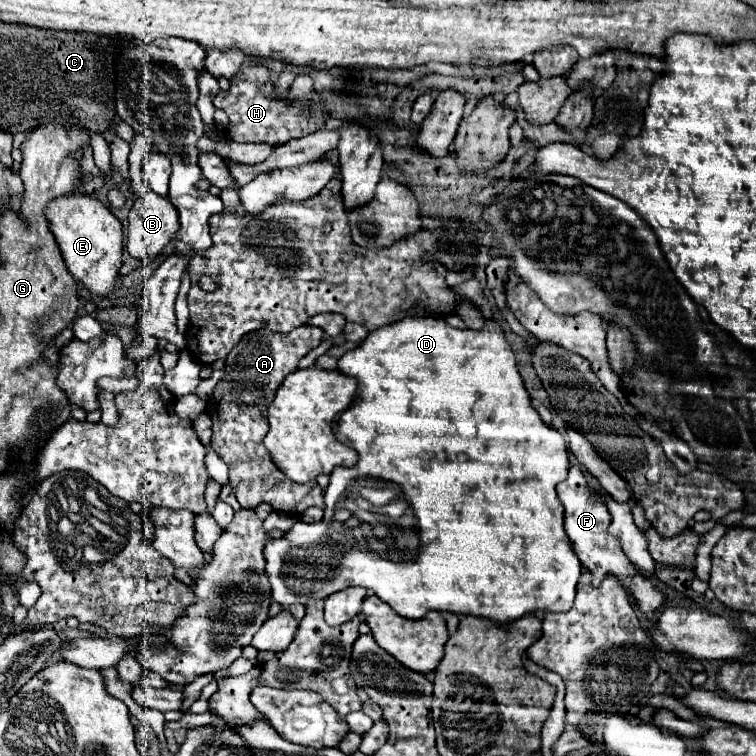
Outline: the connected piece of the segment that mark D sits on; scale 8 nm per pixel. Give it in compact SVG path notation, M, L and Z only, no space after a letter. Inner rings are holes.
M404 318L404 320L400 320L400 322L394 322L394 324L390 324L390 326L382 326L382 328L378 328L378 330L374 330L374 332L370 332L370 334L368 334L368 338L366 338L366 340L364 340L364 342L362 342L362 344L360 344L360 346L358 346L358 348L354 348L354 350L350 350L350 352L346 352L346 354L344 354L344 356L342 356L342 358L340 358L340 362L338 362L338 370L340 370L340 372L344 372L344 374L348 374L348 376L354 376L354 378L356 378L356 380L358 380L358 390L360 390L360 398L358 398L358 400L356 400L356 404L352 404L352 406L350 406L350 408L348 408L348 410L346 410L346 412L342 412L342 414L340 414L340 416L338 416L338 420L334 420L334 424L332 424L332 430L334 430L334 436L336 436L336 440L338 440L338 442L342 442L342 444L346 444L346 446L350 446L350 448L354 448L354 450L356 450L356 452L358 452L358 462L356 462L356 464L354 464L354 466L350 466L350 468L334 468L334 472L332 472L332 476L330 476L330 478L332 478L332 480L330 480L330 484L328 484L328 488L326 488L326 494L324 494L324 502L326 502L326 508L324 508L324 520L322 520L322 522L316 522L316 524L306 524L306 522L302 522L302 520L298 520L298 522L296 522L296 524L294 524L294 526L292 526L292 530L290 530L290 532L286 532L286 534L284 534L284 536L282 536L282 538L280 538L280 540L270 540L270 542L268 542L268 544L266 544L266 576L268 576L268 580L270 580L270 584L272 584L272 596L274 596L274 600L276 600L276 602L278 602L278 604L282 604L282 606L284 606L284 608L288 608L288 606L290 606L290 604L294 604L294 602L304 602L304 604L306 604L306 602L308 602L308 600L316 600L316 598L328 598L328 596L330 596L330 594L334 594L334 592L340 592L340 590L344 590L344 588L348 588L348 586L362 586L362 588L368 588L368 590L372 590L372 592L374 592L374 594L376 594L376 596L378 596L378 598L380 598L380 600L382 600L382 602L386 602L386 604L388 604L388 606L390 606L390 608L392 608L392 610L394 610L394 612L396 612L396 614L398 614L398 616L402 616L402 618L408 618L408 620L420 620L420 618L422 618L422 616L426 616L426 612L430 612L430 610L438 610L438 612L442 612L442 610L444 610L444 612L452 612L452 614L468 614L468 616L478 616L478 618L486 618L486 620L490 620L490 622L494 622L494 624L510 624L510 622L512 622L512 620L514 620L514 618L516 618L516 620L518 620L518 618L522 618L522 616L526 616L526 614L538 614L538 612L566 612L566 610L570 610L570 608L572 608L572 602L574 602L574 596L576 596L576 584L578 584L578 578L580 578L580 574L582 574L582 564L580 564L580 560L578 560L578 558L576 558L576 556L574 556L574 550L572 550L572 544L570 544L570 540L568 540L568 536L566 536L566 530L564 530L564 524L562 524L562 520L564 520L564 512L562 512L562 504L560 504L560 500L558 500L558 496L556 496L556 484L558 484L558 482L562 482L562 480L566 480L566 476L568 476L568 466L570 466L570 462L568 462L568 452L566 452L566 442L564 442L564 438L562 438L562 434L558 434L558 432L556 432L556 430L554 430L554 428L548 428L548 426L546 426L546 424L544 424L544 422L542 422L542 420L540 420L540 416L538 416L538 412L536 412L536 410L534 410L534 408L532 408L532 404L530 404L530 396L528 396L528 392L526 392L526 388L524 388L524 382L522 382L522 376L520 376L520 372L518 372L518 366L516 366L516 356L514 356L514 352L512 352L512 348L510 348L510 346L508 346L508 342L506 342L506 338L504 338L504 330L502 330L502 326L500 326L500 322L494 322L494 320L486 320L486 328L482 328L482 330L468 330L468 328L466 328L466 330L456 330L456 328L452 328L452 326L448 326L448 324L446 324L446 320L444 320L444 318ZM364 476L368 476L368 478L374 478L374 480L386 480L386 482L394 482L394 484L396 484L396 486L398 486L398 488L400 488L400 490L402 490L402 498L404 498L404 500L406 500L406 502L408 502L408 504L410 504L410 508L412 508L412 522L410 522L410 520L406 520L406 518L402 518L402 524L400 524L400 526L398 526L398 528L402 528L402 530L396 530L396 556L378 556L378 552L366 552L366 550L358 550L358 548L354 548L354 550L350 550L350 552L348 552L348 554L350 554L350 556L344 556L344 554L346 554L346 548L344 548L344 546L340 546L340 548L338 548L338 542L334 542L334 538L332 538L332 532L330 532L330 530L332 530L332 524L334 524L334 512L336 512L336 510L338 510L338 504L340 504L340 502L342 502L342 500L346 500L346 492L348 492L348 486L350 486L350 484L352 484L352 482L354 482L354 480L358 480L358 478L364 478ZM314 544L322 544L322 546L324 546L324 550L326 550L326 548L330 548L330 546L332 546L332 548L338 548L338 556L336 556L336 558L332 558L332 560L330 560L330 556L332 556L332 554L330 554L330 552L328 552L328 554L326 554L326 552L324 552L324 556L328 556L328 558L326 558L326 560L328 560L328 562L326 562L326 564L328 564L328 566L336 566L336 568L332 568L332 572L334 572L334 574L332 574L332 576L328 576L328 578L324 578L324 576L314 576L314 574L310 574L310 572L312 572L312 566L314 566L314 568L322 568L322 558L314 558L314 564L312 564L312 562L308 562L308 558L304 558L304 556L292 556L292 550L294 550L294 548L310 548L310 546L314 546Z

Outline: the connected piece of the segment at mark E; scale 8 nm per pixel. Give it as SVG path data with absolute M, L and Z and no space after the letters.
M70 194L50 200L46 220L58 242L68 272L80 278L92 294L108 296L118 288L118 270L122 266L122 224L94 196Z

